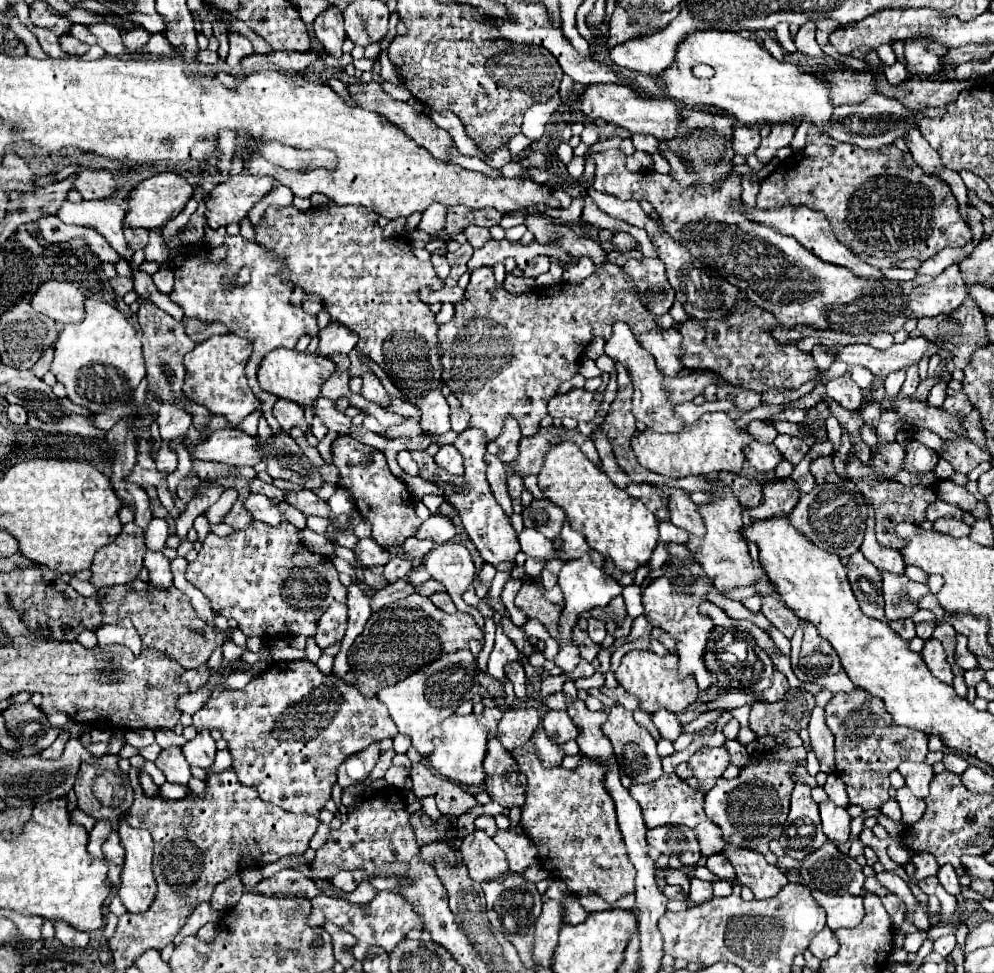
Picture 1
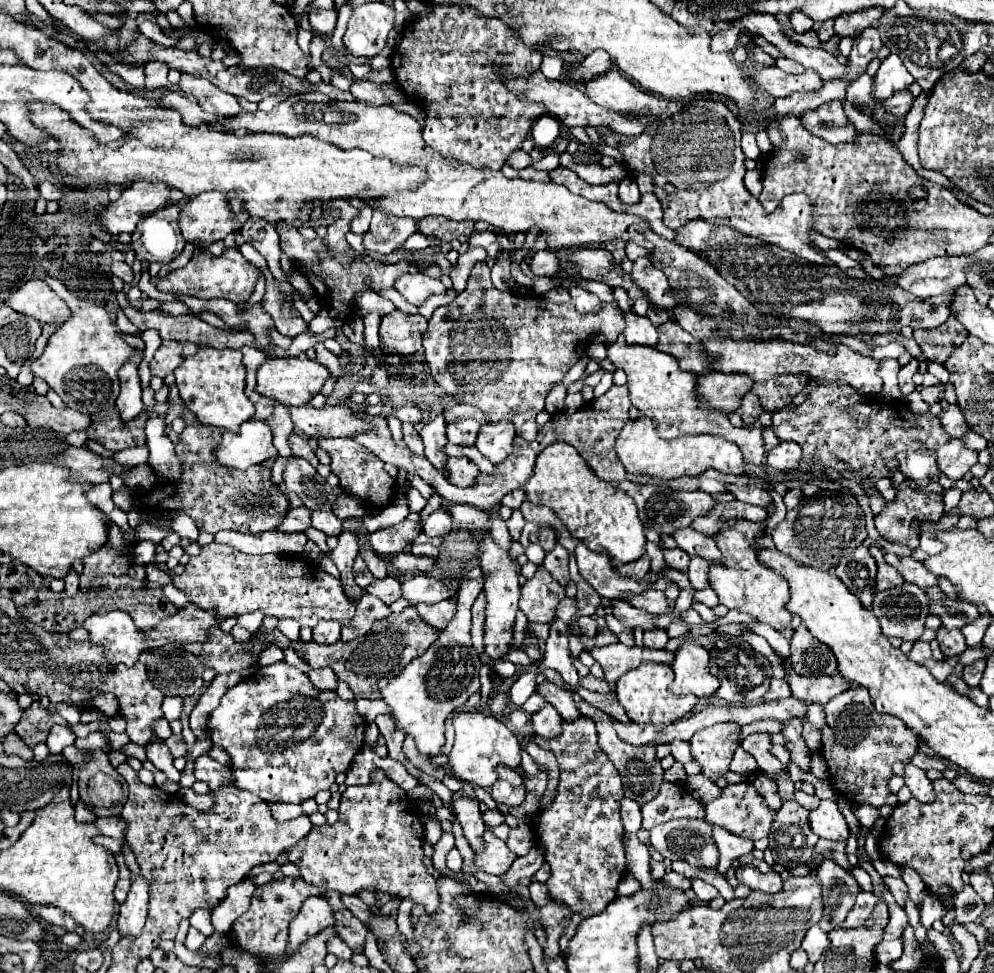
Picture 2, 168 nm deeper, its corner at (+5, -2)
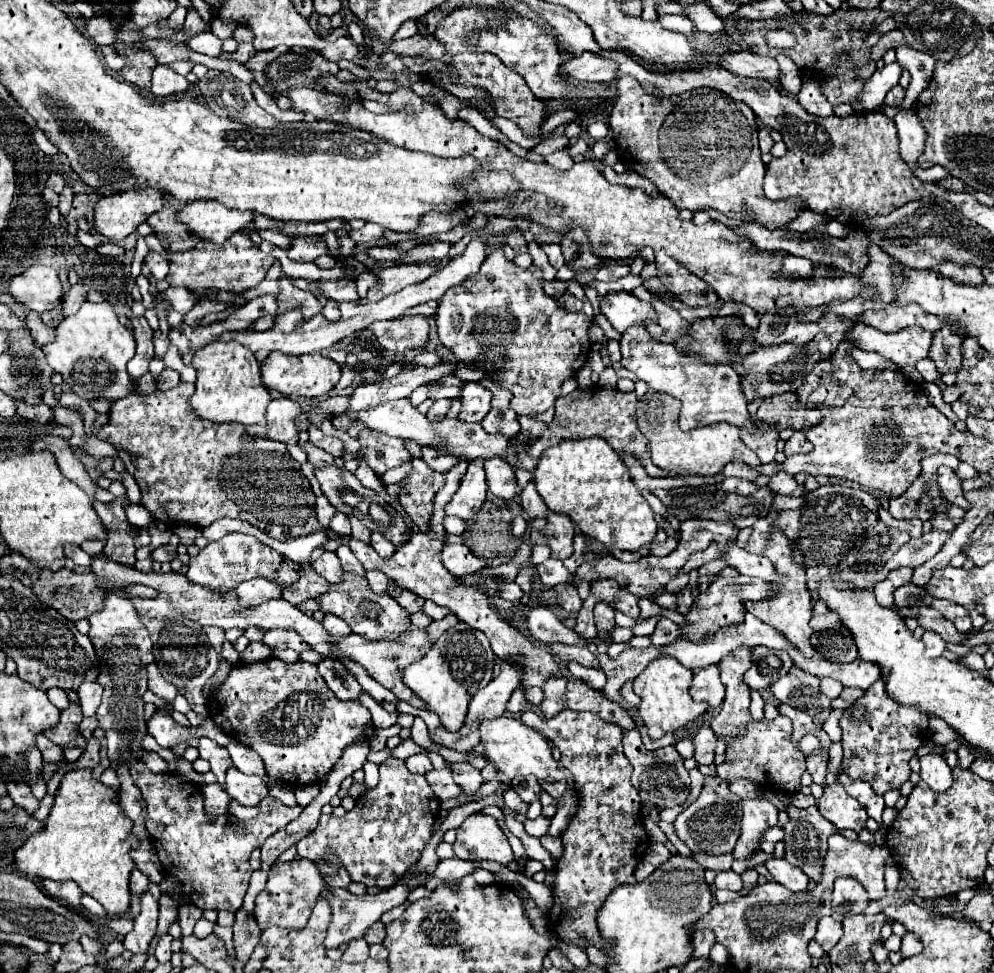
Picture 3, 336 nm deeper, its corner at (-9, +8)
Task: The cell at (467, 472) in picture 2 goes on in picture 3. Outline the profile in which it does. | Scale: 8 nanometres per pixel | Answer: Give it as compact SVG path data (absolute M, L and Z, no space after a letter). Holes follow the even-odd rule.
M489 458L485 460L485 472L487 472L489 492L495 494L497 498L513 500L519 494L515 472L507 462L499 458Z

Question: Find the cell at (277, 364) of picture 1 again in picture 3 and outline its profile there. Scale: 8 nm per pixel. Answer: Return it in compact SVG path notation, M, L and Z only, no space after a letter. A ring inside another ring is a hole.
M271 352L261 364L261 380L265 388L277 390L283 396L293 396L293 398L319 398L335 388L339 376L341 376L341 366L323 354L289 356L281 352Z

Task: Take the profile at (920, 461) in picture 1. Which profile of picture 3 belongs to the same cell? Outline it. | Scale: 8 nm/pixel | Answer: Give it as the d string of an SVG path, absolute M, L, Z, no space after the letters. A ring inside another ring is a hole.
M933 454L929 458L923 458L923 462L921 462L921 466L923 466L921 478L935 478L939 466L949 466L951 470L955 470L957 464L959 464L959 460L949 456L949 454Z

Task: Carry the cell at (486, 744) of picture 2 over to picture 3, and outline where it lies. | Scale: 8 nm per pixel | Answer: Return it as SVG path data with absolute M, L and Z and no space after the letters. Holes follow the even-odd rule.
M493 718L493 720L483 720L481 724L481 744L485 746L485 758L495 764L499 772L503 772L507 778L515 778L519 774L531 774L537 780L553 778L553 780L563 780L563 772L559 762L551 754L551 744L549 740L539 734L537 730L525 726L517 718Z

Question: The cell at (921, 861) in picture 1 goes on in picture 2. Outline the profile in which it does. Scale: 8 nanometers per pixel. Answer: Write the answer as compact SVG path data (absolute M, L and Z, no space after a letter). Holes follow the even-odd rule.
M881 858L881 860L873 862L873 866L875 866L875 870L877 870L881 876L893 876L893 878L901 878L901 868L899 868L899 866L895 866L893 862L885 860L885 858Z

